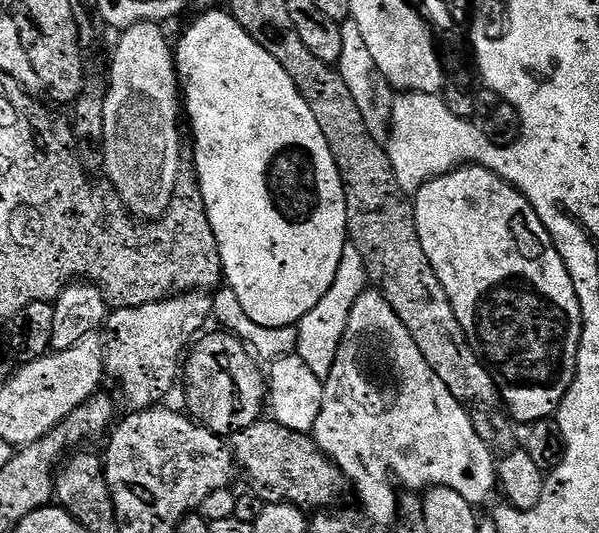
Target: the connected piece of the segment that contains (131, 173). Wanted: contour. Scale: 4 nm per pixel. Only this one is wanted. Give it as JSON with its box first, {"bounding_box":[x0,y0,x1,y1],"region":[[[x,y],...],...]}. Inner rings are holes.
{"bounding_box":[102,23,182,221],"region":[[[142,23],[132,25],[131,28],[123,30],[117,37],[118,44],[114,47],[114,56],[110,59],[110,77],[106,88],[106,100],[104,101],[104,135],[102,147],[102,167],[110,180],[109,186],[118,196],[123,207],[130,212],[131,216],[138,221],[153,221],[161,219],[162,214],[168,209],[168,205],[175,201],[174,190],[178,187],[178,170],[182,167],[182,135],[178,132],[178,115],[180,119],[180,84],[178,73],[172,58],[172,43],[166,40],[163,28],[156,23]]]}

